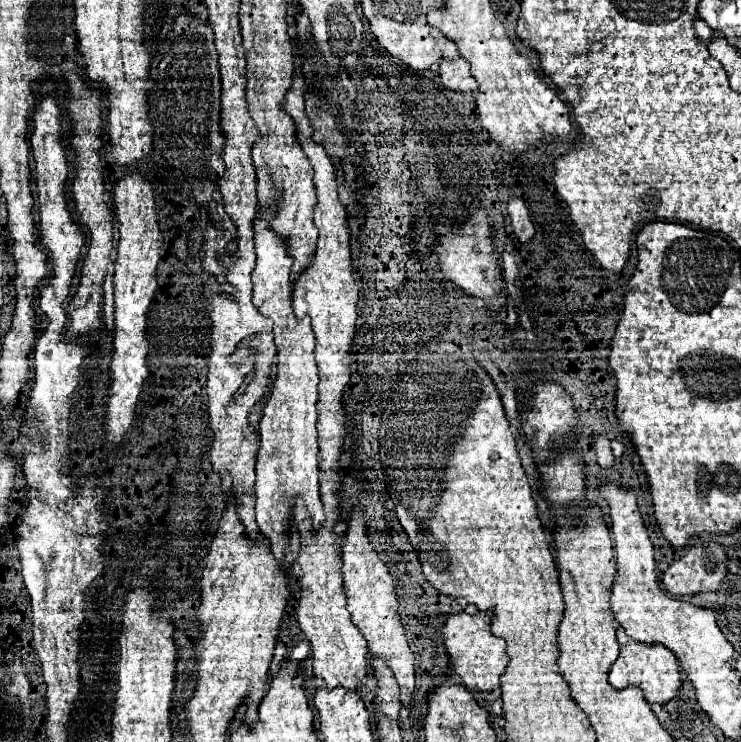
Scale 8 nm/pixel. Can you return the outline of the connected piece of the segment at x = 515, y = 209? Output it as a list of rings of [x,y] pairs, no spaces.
[[[511,198],[509,206],[507,206],[507,212],[509,212],[511,226],[513,226],[513,232],[519,238],[519,242],[521,244],[531,242],[531,238],[535,236],[535,226],[533,226],[533,222],[529,218],[525,202],[521,198]]]

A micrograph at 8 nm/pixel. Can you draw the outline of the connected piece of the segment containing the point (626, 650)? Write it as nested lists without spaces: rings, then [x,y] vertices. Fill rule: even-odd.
[[[623,628],[617,630],[617,640],[621,646],[621,654],[609,672],[611,686],[615,690],[623,690],[625,686],[639,686],[649,704],[667,704],[669,700],[673,700],[683,684],[679,662],[677,662],[675,654],[661,644],[647,646],[643,642],[637,642],[637,640],[629,638]]]

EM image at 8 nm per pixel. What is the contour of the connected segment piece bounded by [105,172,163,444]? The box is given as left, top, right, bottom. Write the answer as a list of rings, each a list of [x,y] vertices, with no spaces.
[[[125,174],[113,188],[113,206],[115,216],[119,220],[119,254],[115,262],[115,354],[111,362],[111,396],[107,400],[107,418],[105,432],[107,442],[121,444],[127,430],[133,422],[135,402],[139,398],[143,380],[149,370],[145,366],[147,356],[147,340],[145,340],[145,324],[147,324],[147,308],[153,300],[157,282],[155,268],[161,260],[161,244],[163,236],[157,224],[157,210],[153,200],[153,186],[139,174]]]

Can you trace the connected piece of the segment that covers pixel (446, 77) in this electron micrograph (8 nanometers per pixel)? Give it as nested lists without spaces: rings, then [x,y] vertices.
[[[461,56],[459,60],[441,60],[439,78],[447,90],[453,92],[475,92],[477,82],[469,74],[469,62]]]

